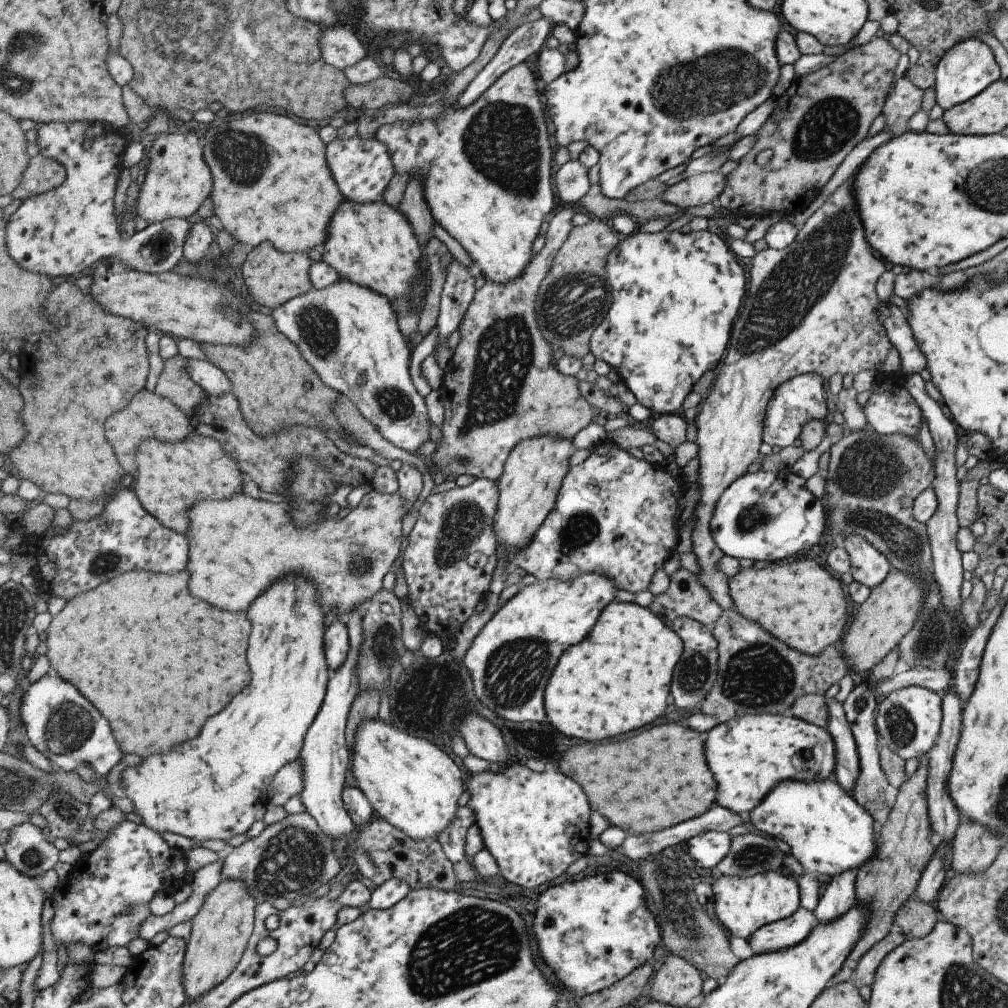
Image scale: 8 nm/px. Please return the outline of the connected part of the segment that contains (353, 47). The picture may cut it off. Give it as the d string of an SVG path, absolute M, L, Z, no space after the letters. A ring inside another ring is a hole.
M341 25L324 30L320 47L324 59L342 71L369 56L369 50L355 30L346 30Z

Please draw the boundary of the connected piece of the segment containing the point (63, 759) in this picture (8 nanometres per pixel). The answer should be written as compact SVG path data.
M50 670L29 684L22 698L22 720L28 725L28 744L41 752L51 764L66 771L87 765L93 774L107 776L123 760L109 720L67 680Z

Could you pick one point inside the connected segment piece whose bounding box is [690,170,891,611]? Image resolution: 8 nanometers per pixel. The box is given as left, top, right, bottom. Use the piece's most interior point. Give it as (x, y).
(809, 308)

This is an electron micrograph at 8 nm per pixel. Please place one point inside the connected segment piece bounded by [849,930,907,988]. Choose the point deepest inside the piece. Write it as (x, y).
(862, 975)

